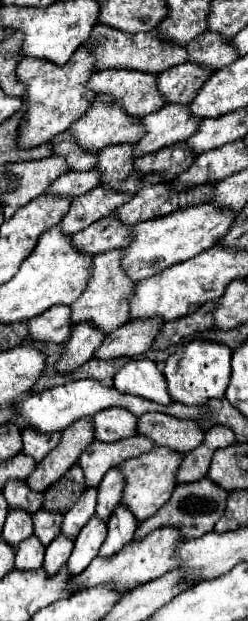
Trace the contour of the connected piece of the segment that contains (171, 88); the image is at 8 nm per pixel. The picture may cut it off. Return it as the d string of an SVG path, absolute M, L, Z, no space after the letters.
M185 62L173 70L161 72L157 86L165 96L165 102L187 104L197 96L197 90L201 90L211 74L213 70L205 70L205 66L193 66L193 62Z

